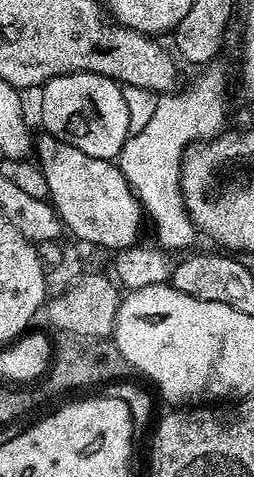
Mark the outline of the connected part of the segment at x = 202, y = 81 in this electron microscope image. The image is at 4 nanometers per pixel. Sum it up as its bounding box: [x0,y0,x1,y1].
[117,65,225,251]

